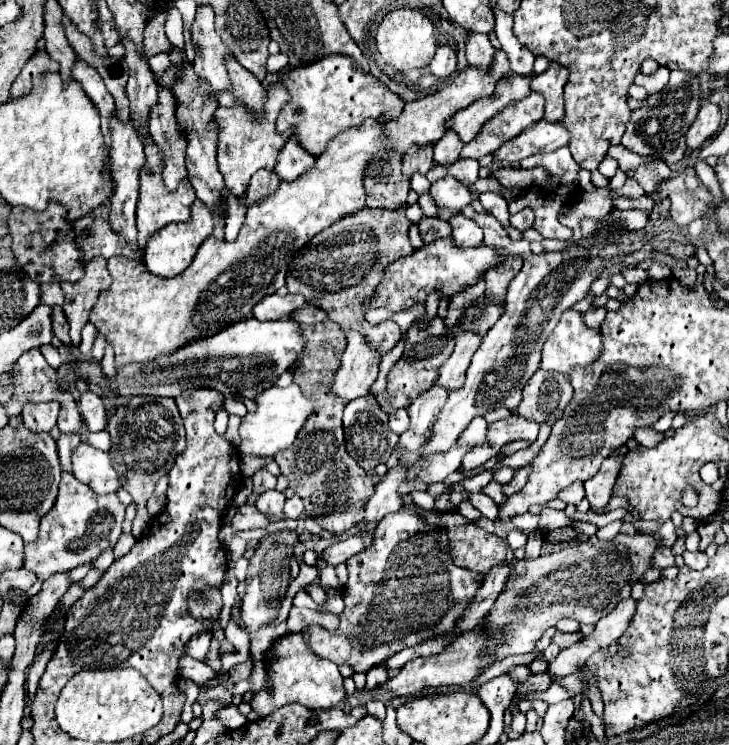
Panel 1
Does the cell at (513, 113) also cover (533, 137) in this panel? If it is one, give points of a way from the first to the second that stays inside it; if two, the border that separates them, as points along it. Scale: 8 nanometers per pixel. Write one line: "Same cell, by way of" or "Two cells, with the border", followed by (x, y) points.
Two cells, with the border (504, 145), (508, 140), (516, 138), (524, 130), (531, 128), (532, 124), (536, 124), (536, 122), (539, 122), (544, 117)

